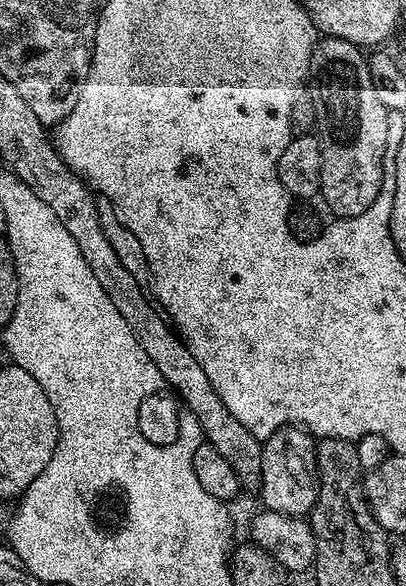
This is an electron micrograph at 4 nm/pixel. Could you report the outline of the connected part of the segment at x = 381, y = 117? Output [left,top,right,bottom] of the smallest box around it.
[307,37,390,219]

